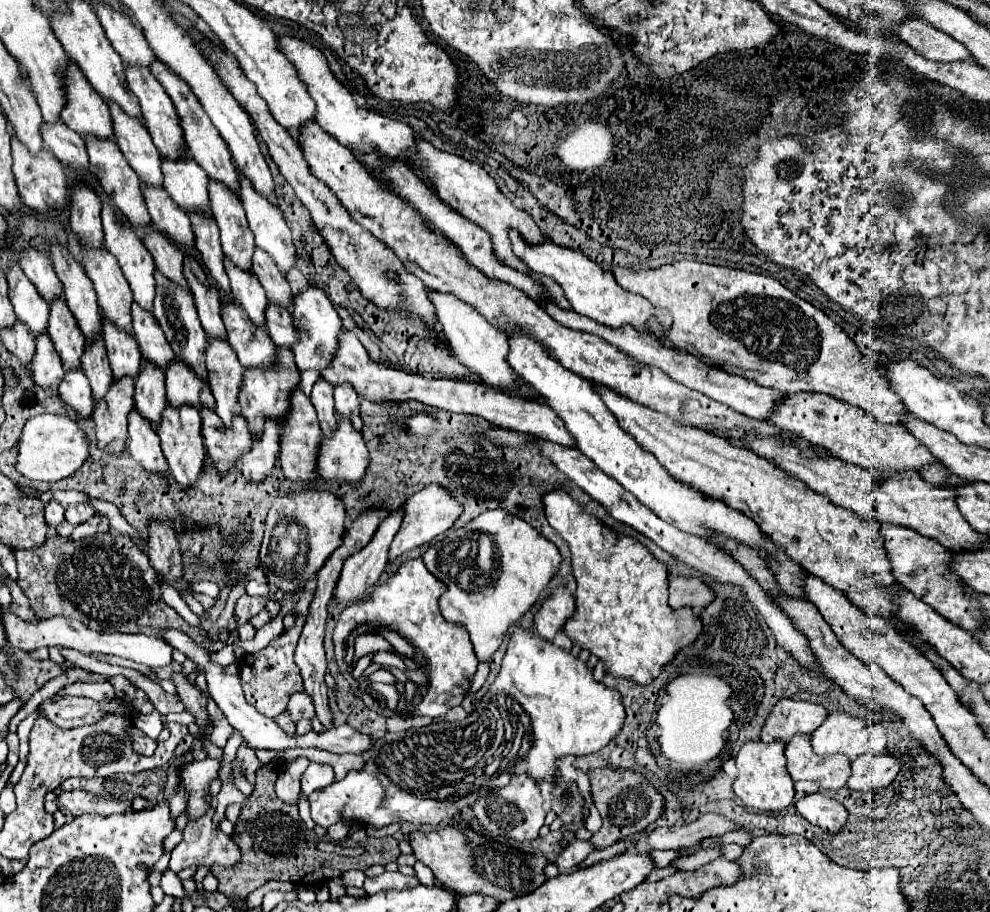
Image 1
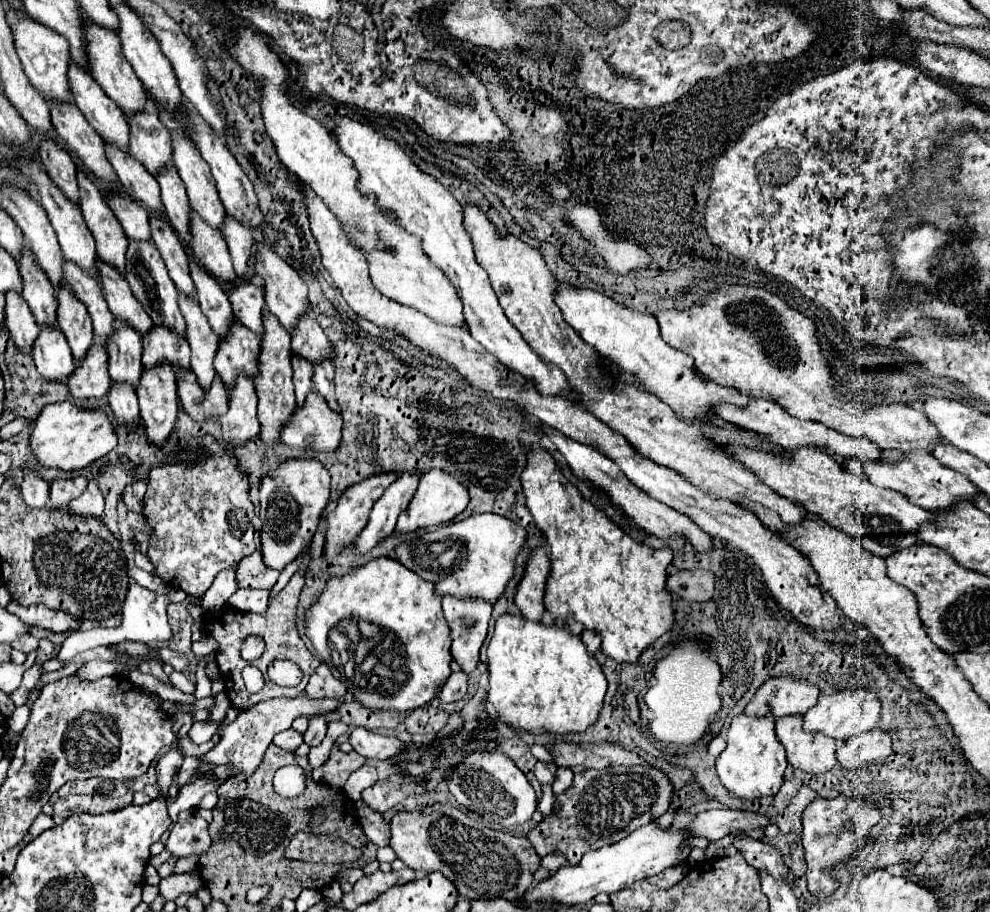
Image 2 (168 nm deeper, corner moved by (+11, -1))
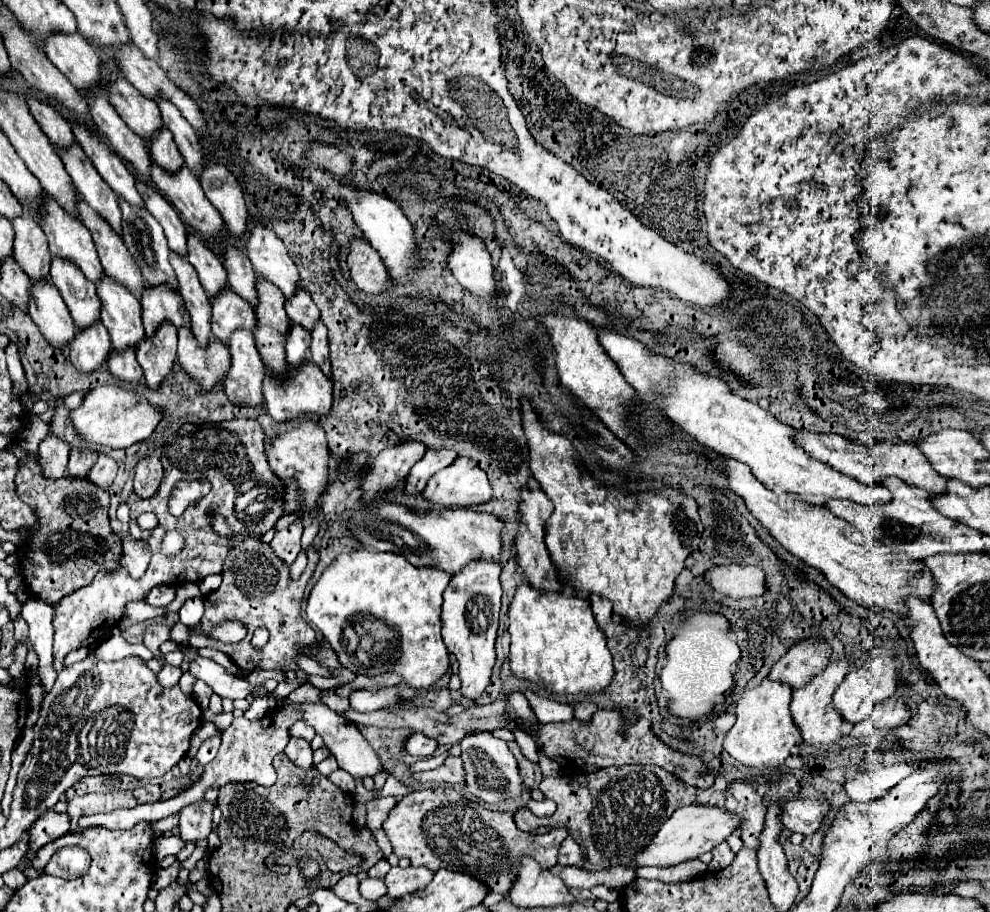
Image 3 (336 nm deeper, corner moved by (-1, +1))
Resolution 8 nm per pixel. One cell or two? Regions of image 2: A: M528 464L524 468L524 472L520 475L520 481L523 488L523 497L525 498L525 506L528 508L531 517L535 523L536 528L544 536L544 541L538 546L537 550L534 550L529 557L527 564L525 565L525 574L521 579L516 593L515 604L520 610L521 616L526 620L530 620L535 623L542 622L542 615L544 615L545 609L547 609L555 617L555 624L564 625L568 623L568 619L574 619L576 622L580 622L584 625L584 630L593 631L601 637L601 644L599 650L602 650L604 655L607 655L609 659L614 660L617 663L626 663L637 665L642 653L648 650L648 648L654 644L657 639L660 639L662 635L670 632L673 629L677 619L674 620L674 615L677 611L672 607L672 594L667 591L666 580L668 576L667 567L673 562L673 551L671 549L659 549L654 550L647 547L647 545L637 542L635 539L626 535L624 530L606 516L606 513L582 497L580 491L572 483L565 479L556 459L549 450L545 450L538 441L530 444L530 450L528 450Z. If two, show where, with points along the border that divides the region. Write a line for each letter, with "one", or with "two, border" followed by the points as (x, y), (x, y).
A: two, border (544, 540), (548, 546), (550, 562), (550, 571), (543, 594), (543, 605), (545, 608)

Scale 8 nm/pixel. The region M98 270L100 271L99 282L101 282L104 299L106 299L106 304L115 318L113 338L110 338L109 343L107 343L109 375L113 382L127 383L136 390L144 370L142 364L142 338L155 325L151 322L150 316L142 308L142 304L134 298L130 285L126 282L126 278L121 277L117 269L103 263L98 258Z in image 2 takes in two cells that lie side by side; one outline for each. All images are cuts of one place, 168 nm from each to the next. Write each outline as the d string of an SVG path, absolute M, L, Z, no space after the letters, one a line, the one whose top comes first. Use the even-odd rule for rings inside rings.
M98 258L98 270L104 299L111 314L115 319L126 323L127 327L134 328L140 336L146 336L155 325L142 308L142 304L134 298L126 278L121 277L117 269L103 263L100 258Z
M119 319L114 320L113 338L107 343L109 375L115 383L127 383L134 390L142 377L142 338L134 328Z

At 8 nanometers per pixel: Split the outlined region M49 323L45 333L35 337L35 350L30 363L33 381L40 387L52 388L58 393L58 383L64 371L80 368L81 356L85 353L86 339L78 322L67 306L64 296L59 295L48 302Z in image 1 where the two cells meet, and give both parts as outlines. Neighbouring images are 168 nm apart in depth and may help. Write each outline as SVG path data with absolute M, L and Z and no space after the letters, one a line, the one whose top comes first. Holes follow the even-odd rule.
M59 295L48 302L48 310L49 323L46 331L51 337L55 351L61 357L64 371L80 368L86 339L64 296Z
M47 331L35 337L35 350L30 363L33 381L40 387L52 388L58 393L58 383L64 374L63 363L55 351Z

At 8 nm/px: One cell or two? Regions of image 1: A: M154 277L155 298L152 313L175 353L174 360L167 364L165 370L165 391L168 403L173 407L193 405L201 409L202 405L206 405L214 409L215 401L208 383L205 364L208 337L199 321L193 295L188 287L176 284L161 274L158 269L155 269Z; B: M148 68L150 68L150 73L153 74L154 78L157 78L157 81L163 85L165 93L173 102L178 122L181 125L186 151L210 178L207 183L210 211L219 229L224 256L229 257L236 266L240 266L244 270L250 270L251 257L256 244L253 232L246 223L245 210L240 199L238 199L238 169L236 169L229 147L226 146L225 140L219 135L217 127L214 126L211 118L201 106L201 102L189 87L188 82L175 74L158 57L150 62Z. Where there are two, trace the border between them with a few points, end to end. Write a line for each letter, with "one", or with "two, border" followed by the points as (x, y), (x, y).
A: two, border (175, 357), (181, 358), (198, 375), (206, 379)
B: two, border (210, 179), (215, 178), (223, 182), (237, 193)

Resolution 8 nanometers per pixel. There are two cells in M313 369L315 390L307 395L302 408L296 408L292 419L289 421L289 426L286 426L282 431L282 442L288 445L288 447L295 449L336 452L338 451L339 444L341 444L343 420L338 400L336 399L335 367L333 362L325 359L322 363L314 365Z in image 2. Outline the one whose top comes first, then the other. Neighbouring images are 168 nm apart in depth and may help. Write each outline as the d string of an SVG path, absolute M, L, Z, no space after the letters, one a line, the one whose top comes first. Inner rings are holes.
M325 359L322 363L314 365L313 369L313 382L315 390L322 394L326 403L328 403L328 407L333 408L335 412L341 414L341 410L339 410L338 406L338 400L336 399L334 381L335 367L333 362L329 361L329 359Z
M313 390L302 408L296 408L281 438L291 448L336 452L341 444L342 428L341 414L328 407L322 394Z

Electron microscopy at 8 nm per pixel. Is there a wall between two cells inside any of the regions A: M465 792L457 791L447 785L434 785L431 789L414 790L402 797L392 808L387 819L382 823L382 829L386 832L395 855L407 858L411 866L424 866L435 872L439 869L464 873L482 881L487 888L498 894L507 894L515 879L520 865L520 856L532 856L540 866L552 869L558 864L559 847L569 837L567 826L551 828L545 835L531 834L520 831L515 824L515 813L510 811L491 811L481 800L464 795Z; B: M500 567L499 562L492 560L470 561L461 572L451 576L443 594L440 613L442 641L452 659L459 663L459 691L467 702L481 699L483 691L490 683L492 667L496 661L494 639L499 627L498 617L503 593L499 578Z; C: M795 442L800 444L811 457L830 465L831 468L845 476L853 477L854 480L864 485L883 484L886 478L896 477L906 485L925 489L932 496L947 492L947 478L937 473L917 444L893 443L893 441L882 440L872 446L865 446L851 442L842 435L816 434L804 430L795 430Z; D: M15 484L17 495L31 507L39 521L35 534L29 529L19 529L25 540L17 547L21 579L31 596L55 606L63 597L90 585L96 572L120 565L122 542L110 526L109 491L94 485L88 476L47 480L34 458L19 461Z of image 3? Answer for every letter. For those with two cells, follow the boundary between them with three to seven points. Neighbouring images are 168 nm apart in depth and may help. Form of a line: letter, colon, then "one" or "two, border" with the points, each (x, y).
A: one
B: one
C: one
D: one

